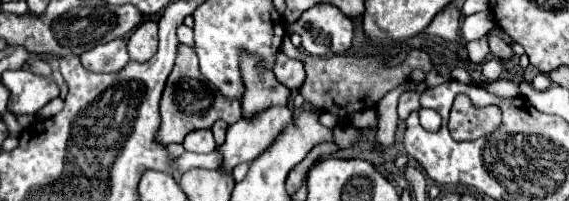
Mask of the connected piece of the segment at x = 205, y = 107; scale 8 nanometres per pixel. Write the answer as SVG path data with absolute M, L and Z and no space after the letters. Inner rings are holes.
M179 45L177 61L175 61L175 67L173 67L169 79L167 79L159 111L161 111L161 127L159 127L157 139L165 145L183 143L183 137L189 131L209 129L209 127L213 127L213 123L217 119L223 119L229 125L233 125L241 119L241 103L235 99L231 101L231 99L221 97L221 93L213 87L213 83L209 83L201 75L199 65L197 65L197 53L185 45Z

